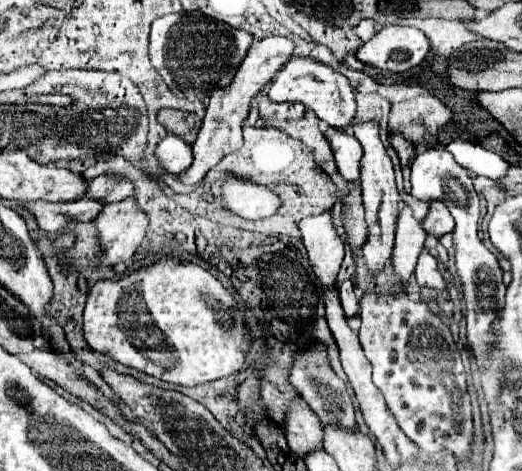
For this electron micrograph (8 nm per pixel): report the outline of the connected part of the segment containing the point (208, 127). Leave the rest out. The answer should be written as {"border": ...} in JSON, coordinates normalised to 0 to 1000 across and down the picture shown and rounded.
{"border":[[[517,74],[510,83],[487,87],[460,151],[452,155],[452,168],[444,168],[444,176],[429,189],[429,193],[410,193],[402,202],[402,219],[391,236],[391,253],[387,253],[387,270],[379,278],[375,299],[368,304],[368,321],[372,321],[372,342],[368,350],[341,372],[341,384],[349,384],[352,393],[379,393],[387,389],[391,372],[437,325],[460,316],[464,304],[464,270],[471,261],[471,248],[479,240],[479,214],[521,172],[521,163],[536,151],[536,142],[559,121],[559,104],[563,104],[563,87],[540,74]]]}

